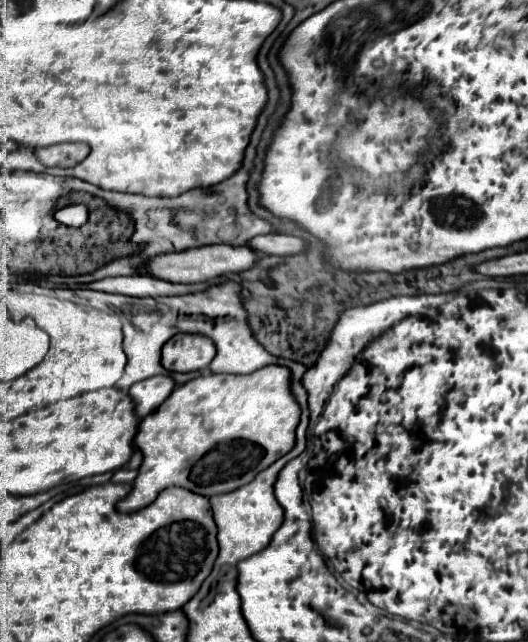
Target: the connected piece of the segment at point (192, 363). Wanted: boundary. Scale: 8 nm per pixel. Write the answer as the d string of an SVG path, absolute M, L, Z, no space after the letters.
M178 333L162 347L162 367L168 371L202 371L216 355L214 343L206 335Z

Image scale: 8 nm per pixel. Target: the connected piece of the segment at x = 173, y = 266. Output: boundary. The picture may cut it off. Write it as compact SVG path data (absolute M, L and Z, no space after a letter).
M206 245L190 251L180 251L180 253L170 253L170 255L160 255L148 261L148 269L152 277L164 279L164 281L174 281L174 283L200 283L200 281L210 281L222 275L230 273L242 273L260 259L260 255L250 247L250 245Z

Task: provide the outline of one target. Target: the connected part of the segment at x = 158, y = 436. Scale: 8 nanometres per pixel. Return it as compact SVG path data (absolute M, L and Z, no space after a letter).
M266 365L248 375L200 375L184 385L178 385L172 395L150 415L140 421L136 445L144 459L134 479L132 491L118 503L118 511L132 513L150 505L166 487L178 485L204 497L230 493L250 483L260 471L270 467L294 447L294 431L300 419L300 405L290 389L292 373L282 365Z

